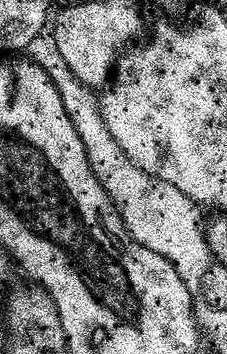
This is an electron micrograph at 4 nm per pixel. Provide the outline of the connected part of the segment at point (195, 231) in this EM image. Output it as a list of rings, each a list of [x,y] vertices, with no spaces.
[[[42,30],[31,38],[27,49],[27,58],[59,90],[59,98],[63,98],[63,110],[67,110],[67,118],[75,126],[79,134],[79,142],[83,142],[83,150],[87,150],[87,162],[99,178],[103,190],[111,198],[121,215],[121,221],[128,232],[135,237],[147,250],[155,250],[155,254],[163,254],[167,262],[175,266],[179,278],[183,278],[190,290],[197,290],[207,274],[211,257],[209,247],[205,241],[202,225],[197,225],[198,205],[194,204],[183,190],[175,190],[171,182],[161,180],[151,175],[147,170],[140,168],[133,159],[119,146],[113,137],[113,131],[101,117],[101,106],[94,89],[90,88],[67,66],[63,54],[59,54],[59,46],[55,42],[52,31]]]

